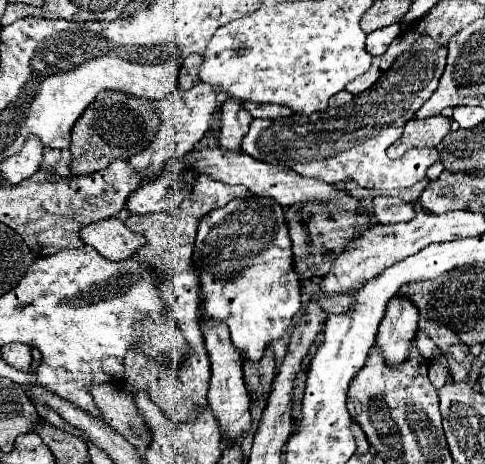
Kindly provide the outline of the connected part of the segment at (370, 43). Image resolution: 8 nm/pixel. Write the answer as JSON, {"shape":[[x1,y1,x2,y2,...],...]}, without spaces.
{"shape":[[377,29,373,33,367,35,365,39,365,49,375,57,375,55,383,55,387,51,387,47,391,45,391,41,401,33,401,29]]}

